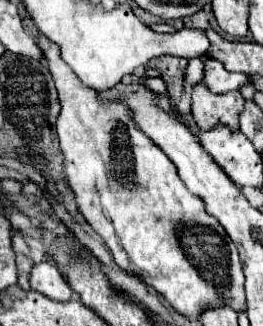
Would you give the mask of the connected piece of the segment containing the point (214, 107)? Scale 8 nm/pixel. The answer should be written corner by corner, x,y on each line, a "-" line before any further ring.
205,82
189,88
191,114
199,128
213,128
215,124
227,124
239,128
239,112
243,110
243,96
239,92
213,94

